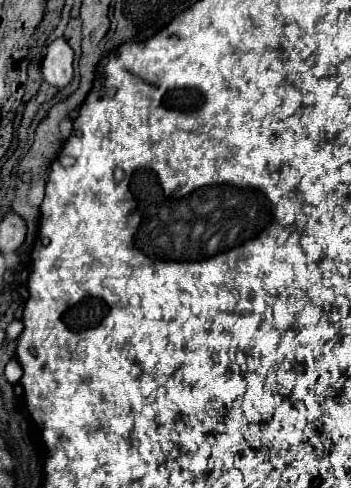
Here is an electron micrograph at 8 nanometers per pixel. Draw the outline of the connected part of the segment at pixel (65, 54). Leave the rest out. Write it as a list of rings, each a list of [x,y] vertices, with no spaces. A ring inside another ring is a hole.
[[[65,37],[55,39],[47,47],[43,59],[43,77],[55,87],[65,87],[73,79],[73,49]]]

